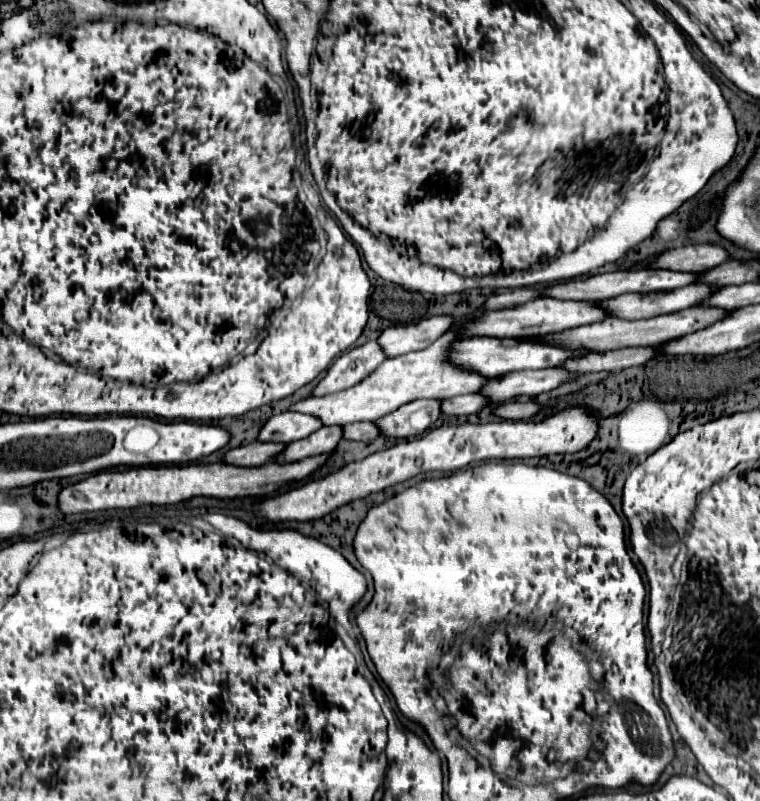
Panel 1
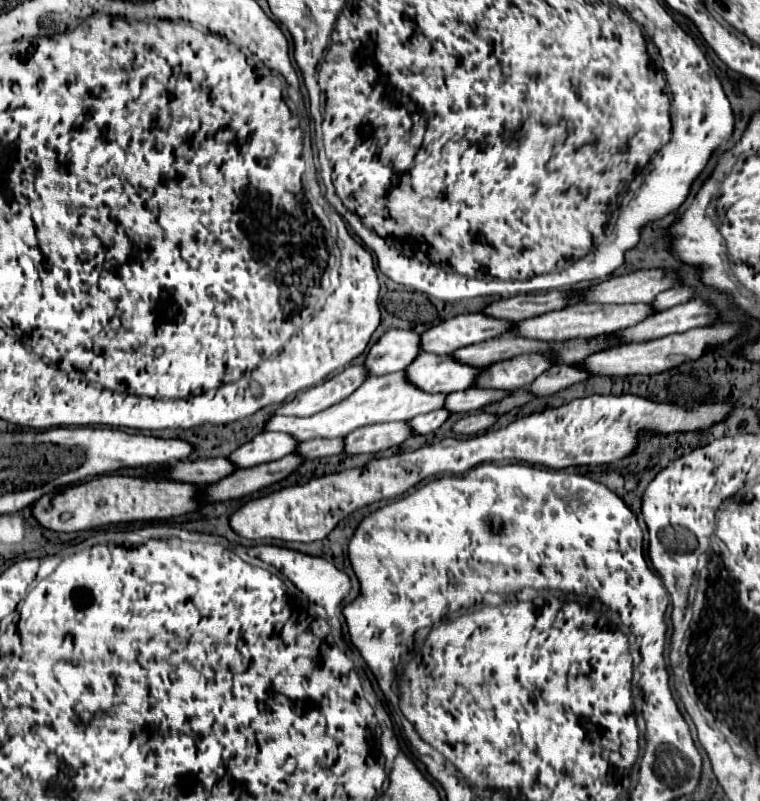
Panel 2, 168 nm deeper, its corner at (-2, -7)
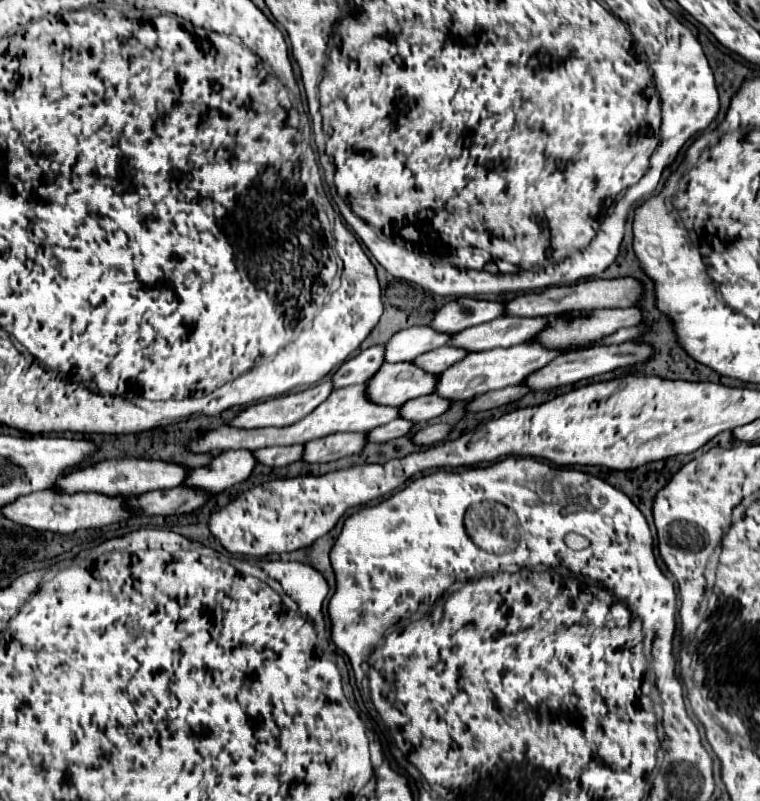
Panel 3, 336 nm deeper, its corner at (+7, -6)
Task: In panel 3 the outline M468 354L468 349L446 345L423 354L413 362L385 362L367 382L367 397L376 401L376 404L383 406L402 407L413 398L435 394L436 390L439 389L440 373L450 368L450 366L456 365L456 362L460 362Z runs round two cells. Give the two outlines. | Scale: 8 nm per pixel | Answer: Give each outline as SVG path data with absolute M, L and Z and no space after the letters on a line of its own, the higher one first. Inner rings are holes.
M446 345L416 358L415 364L422 370L440 375L441 372L450 368L450 366L456 365L456 362L466 358L468 354L468 349Z
M385 362L370 378L367 397L383 406L402 407L406 402L435 394L440 375L427 372L413 362Z

